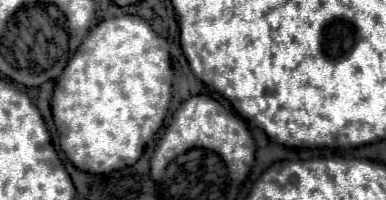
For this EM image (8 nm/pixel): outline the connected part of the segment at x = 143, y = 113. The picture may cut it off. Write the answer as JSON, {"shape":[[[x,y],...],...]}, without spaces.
{"shape":[[[117,16],[100,21],[55,84],[51,110],[61,150],[75,168],[91,174],[133,166],[165,120],[171,84],[169,44],[143,18]]]}

